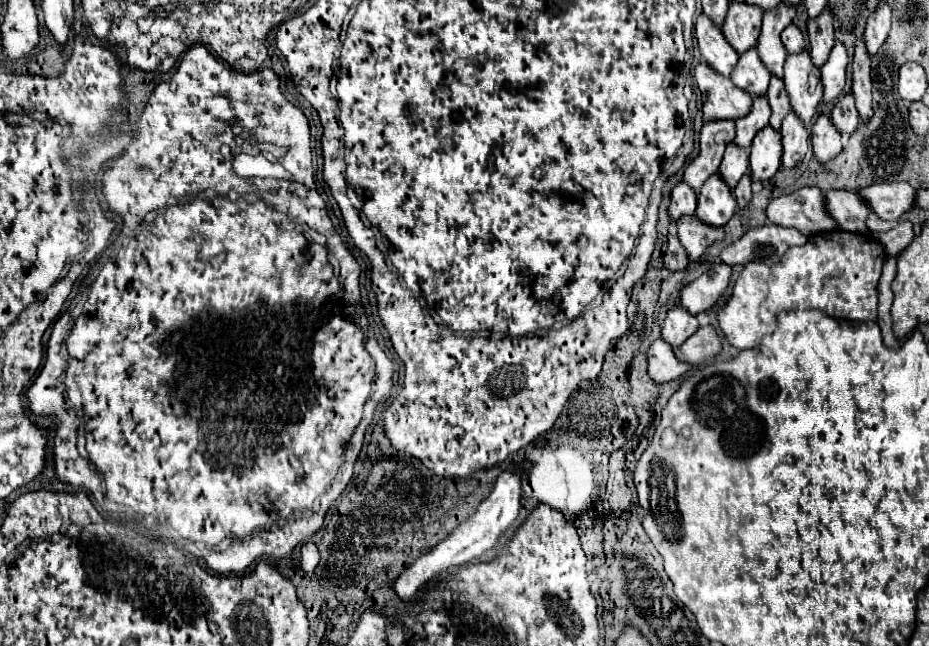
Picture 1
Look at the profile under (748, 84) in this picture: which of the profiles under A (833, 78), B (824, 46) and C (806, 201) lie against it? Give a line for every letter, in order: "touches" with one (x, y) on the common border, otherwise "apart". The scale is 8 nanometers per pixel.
A: apart
B: apart
C: apart

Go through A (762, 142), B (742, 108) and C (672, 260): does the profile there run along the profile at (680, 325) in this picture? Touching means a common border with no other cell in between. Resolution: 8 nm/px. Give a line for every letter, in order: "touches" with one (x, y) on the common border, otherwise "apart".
A: apart
B: apart
C: apart

